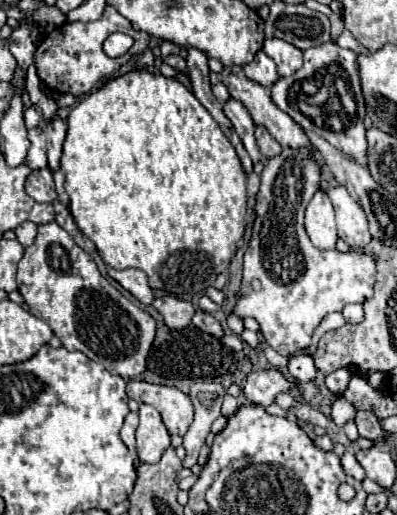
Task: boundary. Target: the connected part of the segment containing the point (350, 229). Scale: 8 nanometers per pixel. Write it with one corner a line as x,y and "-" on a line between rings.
338,185
338,187
330,187
328,197
334,205
336,211
336,223
338,223
338,237
342,241
346,241
352,249
362,249
366,243
370,243
370,231
368,231
368,219
360,207
360,203
356,203
348,191

